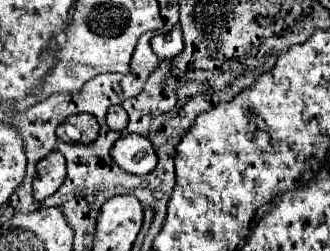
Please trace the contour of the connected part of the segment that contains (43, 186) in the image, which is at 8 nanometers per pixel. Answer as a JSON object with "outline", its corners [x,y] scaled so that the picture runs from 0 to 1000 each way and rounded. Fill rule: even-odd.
{"outline":[[[158,602],[109,657],[109,705],[97,737],[103,793],[133,801],[139,785],[152,785],[182,753],[194,713],[200,713],[200,633],[176,602]]]}

